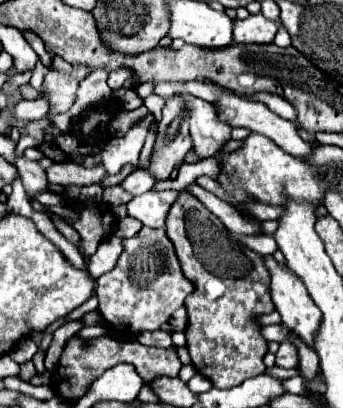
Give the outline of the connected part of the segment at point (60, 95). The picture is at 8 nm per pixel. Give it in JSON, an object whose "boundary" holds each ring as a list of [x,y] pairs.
{"boundary":[[[53,57],[53,69],[49,69],[45,77],[47,87],[47,99],[51,101],[51,113],[57,115],[67,111],[73,101],[79,87],[79,81],[87,77],[87,69],[81,65],[69,65],[61,57]]]}

